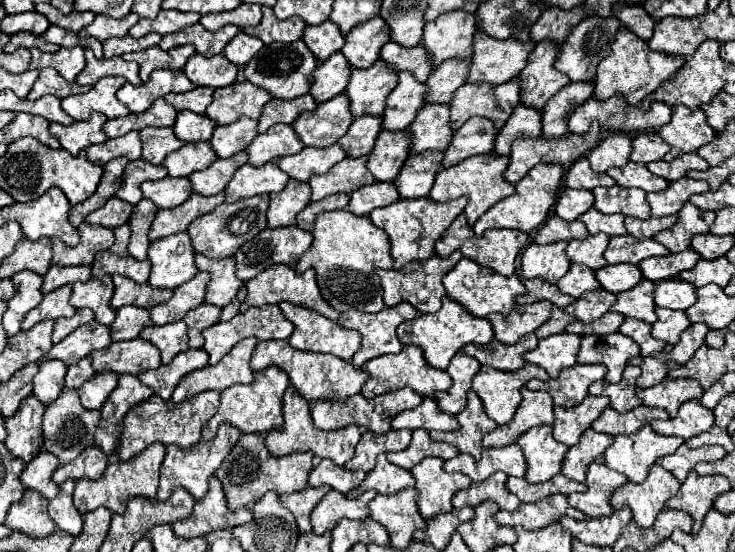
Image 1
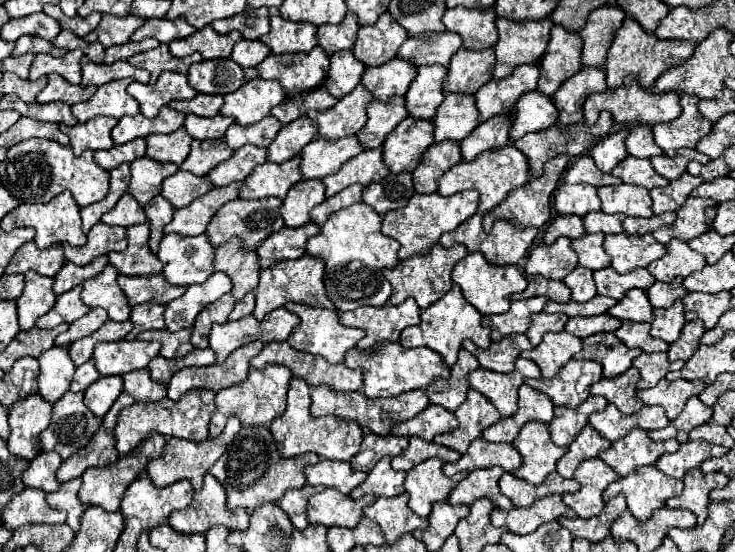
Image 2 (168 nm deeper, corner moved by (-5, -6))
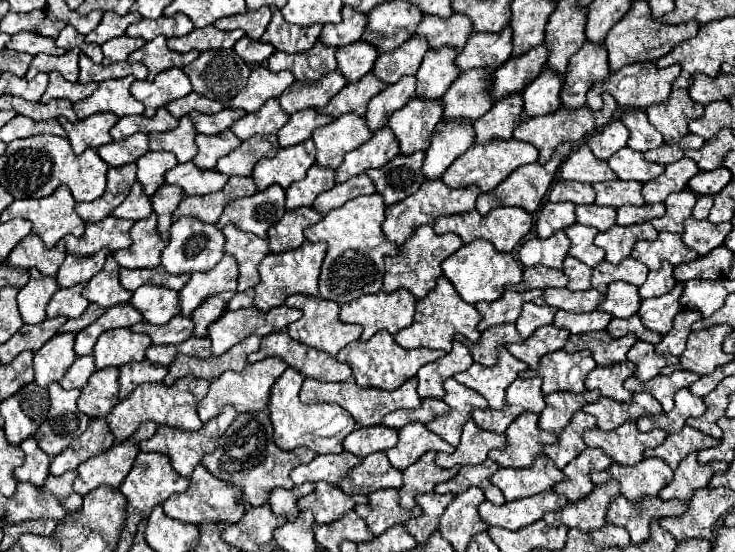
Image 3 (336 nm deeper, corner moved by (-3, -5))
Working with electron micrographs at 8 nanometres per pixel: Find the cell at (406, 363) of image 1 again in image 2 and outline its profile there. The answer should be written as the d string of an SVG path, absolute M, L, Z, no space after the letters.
M380 342L372 350L358 350L350 348L344 354L344 364L348 368L360 368L364 374L364 394L368 398L378 398L378 396L396 396L408 390L416 388L426 388L434 378L448 378L450 368L444 364L442 356L438 356L430 348L402 348L398 342Z

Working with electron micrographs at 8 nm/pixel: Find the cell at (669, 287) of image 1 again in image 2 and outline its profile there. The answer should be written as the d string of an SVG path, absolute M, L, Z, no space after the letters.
M676 278L672 282L654 282L652 288L646 292L652 308L668 308L682 296L686 296L686 288L682 286L682 278Z

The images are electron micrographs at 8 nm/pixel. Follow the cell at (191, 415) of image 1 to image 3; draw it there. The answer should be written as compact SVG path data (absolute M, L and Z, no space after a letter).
M182 377L178 379L178 383L166 387L162 383L146 383L142 387L136 387L132 395L128 395L124 401L120 401L106 417L110 431L114 433L116 441L126 441L126 437L130 437L142 423L146 421L154 421L156 425L168 425L180 431L198 431L202 427L202 421L196 413L198 403L206 397L208 393L208 385L204 379L196 379L196 377Z

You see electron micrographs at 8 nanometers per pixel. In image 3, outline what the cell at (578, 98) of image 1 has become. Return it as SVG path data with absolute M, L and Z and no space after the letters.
M584 43L582 49L570 59L568 71L564 75L564 85L560 91L560 101L564 109L580 109L586 105L586 93L594 83L606 81L608 53L604 45Z

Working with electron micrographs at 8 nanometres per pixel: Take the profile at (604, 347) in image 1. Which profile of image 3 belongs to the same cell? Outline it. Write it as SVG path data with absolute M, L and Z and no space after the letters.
M598 331L598 333L572 335L568 339L568 343L564 345L564 351L578 353L582 349L588 349L600 367L608 367L608 365L626 361L626 353L636 341L638 341L636 335L626 335L622 339L614 339L608 331Z

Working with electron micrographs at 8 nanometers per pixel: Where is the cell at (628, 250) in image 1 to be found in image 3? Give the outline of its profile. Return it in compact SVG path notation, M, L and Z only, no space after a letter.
M638 223L634 227L620 227L614 225L608 231L602 231L596 235L594 243L606 251L608 263L622 263L632 255L634 243L642 239L656 239L658 231L650 223Z

